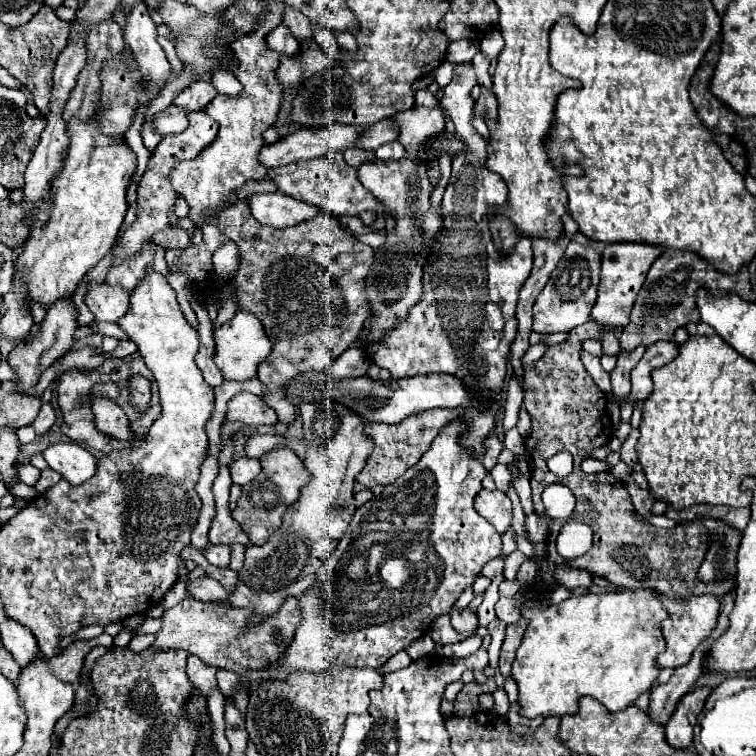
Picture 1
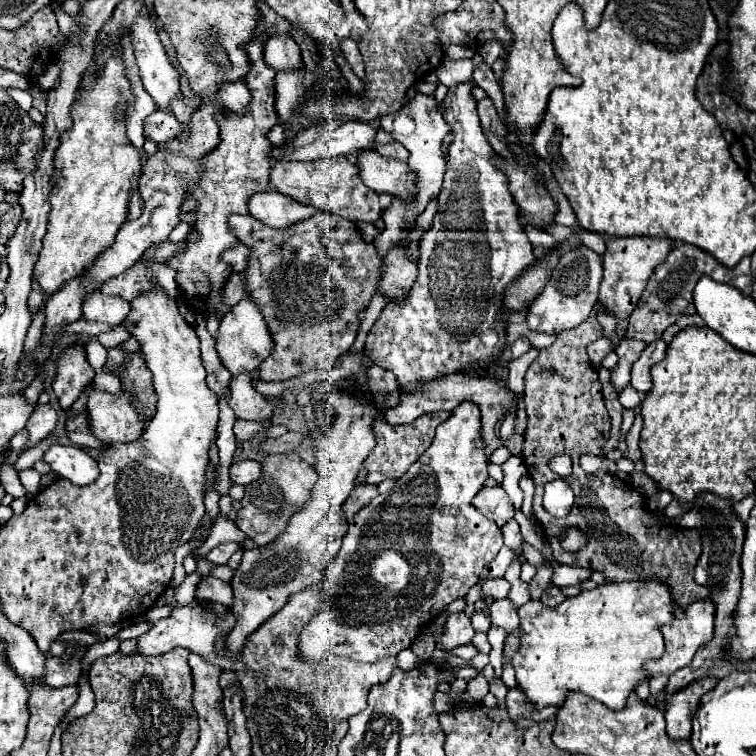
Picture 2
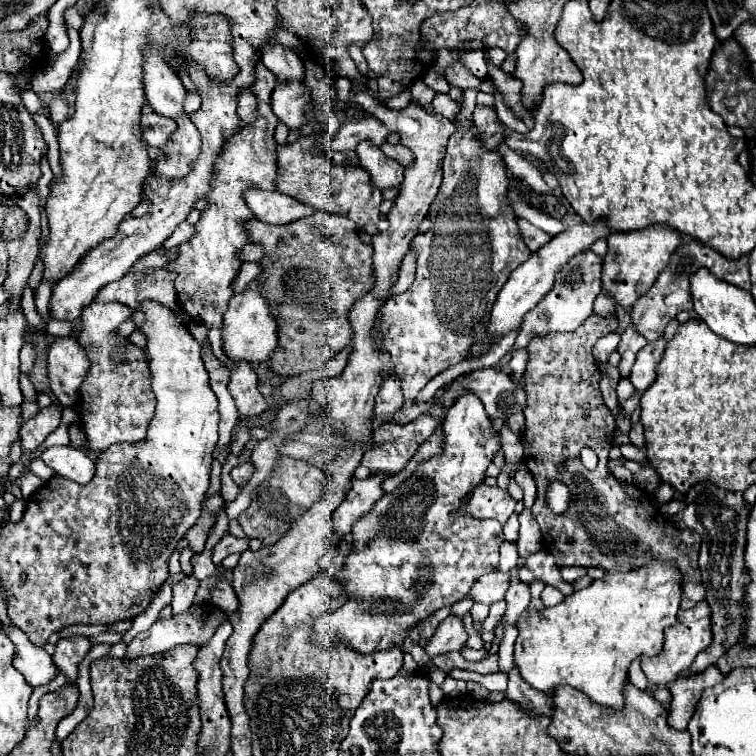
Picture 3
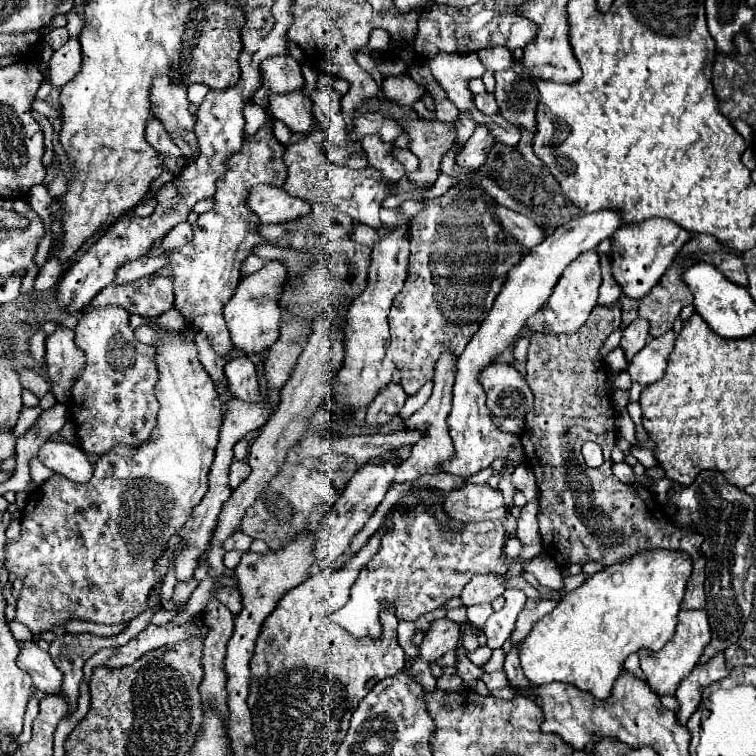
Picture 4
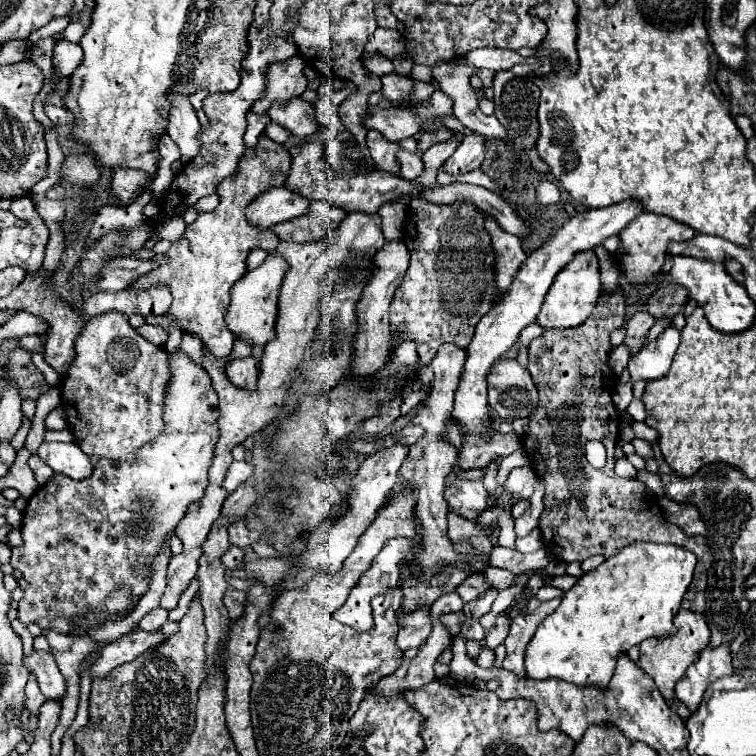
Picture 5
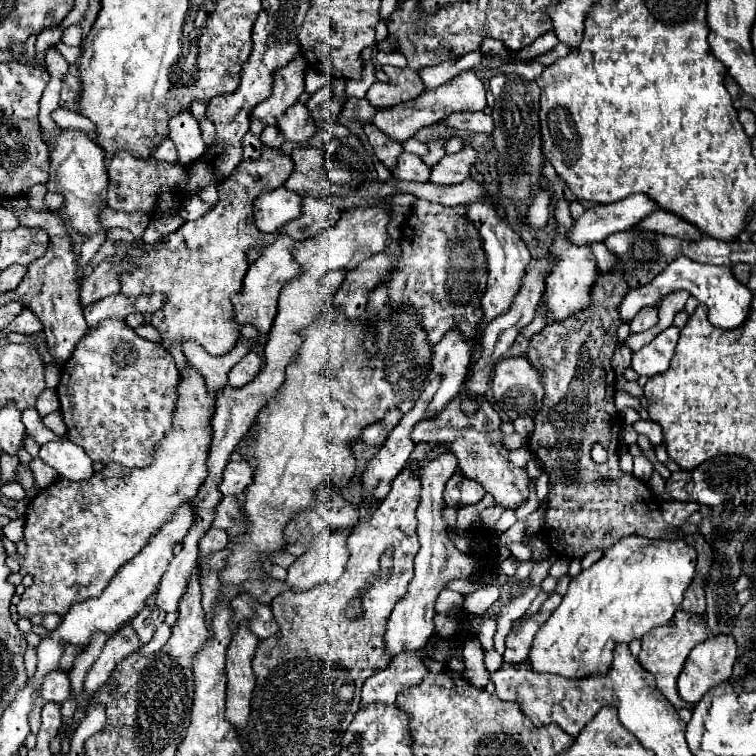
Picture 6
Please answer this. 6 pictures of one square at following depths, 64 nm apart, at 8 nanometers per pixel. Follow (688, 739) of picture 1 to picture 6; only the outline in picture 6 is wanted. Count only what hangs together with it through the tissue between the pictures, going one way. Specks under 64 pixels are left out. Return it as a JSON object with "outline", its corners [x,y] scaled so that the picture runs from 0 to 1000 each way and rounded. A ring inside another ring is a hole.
{"outline":[[[968,841],[937,844],[923,852],[897,897],[897,918],[905,929],[921,934],[937,910],[963,899],[974,873],[974,849]]]}

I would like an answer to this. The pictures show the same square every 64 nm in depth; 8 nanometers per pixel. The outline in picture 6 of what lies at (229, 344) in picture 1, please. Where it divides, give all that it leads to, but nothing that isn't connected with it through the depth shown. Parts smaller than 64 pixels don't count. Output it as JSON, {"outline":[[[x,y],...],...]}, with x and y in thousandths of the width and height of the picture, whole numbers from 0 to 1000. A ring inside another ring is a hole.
{"outline":[[[368,310],[365,320],[347,328],[347,341],[339,344],[328,360],[325,360],[325,368],[320,370],[320,384],[315,389],[307,392],[307,399],[310,399],[310,426],[315,431],[336,431],[341,437],[341,447],[354,447],[354,439],[357,439],[357,431],[362,426],[362,418],[365,418],[365,402],[368,402],[368,389],[373,384],[373,378],[384,370],[384,368],[392,368],[397,362],[394,357],[394,349],[389,347],[389,341],[384,339],[384,328],[389,325],[392,320],[386,315],[378,315],[378,310]]]}

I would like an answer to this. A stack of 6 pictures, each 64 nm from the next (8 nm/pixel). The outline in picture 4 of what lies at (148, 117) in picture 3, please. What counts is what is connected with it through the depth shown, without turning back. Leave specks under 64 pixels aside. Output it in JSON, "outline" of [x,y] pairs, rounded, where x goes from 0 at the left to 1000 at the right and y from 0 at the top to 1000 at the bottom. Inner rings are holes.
{"outline":[[[198,156],[198,161],[193,161],[193,188],[198,188],[198,193],[204,193],[204,198],[209,198],[212,204],[241,206],[241,198],[230,190],[209,156]]]}

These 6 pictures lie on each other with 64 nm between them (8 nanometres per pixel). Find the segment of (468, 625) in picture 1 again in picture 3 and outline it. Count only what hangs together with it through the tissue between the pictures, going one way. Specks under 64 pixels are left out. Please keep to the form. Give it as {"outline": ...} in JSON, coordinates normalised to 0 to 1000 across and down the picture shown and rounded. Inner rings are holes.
{"outline":[[[593,815],[577,833],[574,844],[569,844],[566,854],[563,854],[563,865],[569,870],[579,868],[579,865],[590,865],[598,860],[608,860],[616,854],[619,847],[619,836],[611,825],[611,817],[606,815]]]}

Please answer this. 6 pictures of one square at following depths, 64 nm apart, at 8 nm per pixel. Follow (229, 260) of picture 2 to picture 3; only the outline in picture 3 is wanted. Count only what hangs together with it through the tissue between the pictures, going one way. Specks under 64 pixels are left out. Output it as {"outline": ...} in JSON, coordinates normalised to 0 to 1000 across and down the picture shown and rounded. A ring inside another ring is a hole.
{"outline":[[[325,323],[320,325],[320,331],[315,333],[315,341],[317,347],[341,347],[349,340],[349,331],[344,325],[336,325],[336,323]]]}

